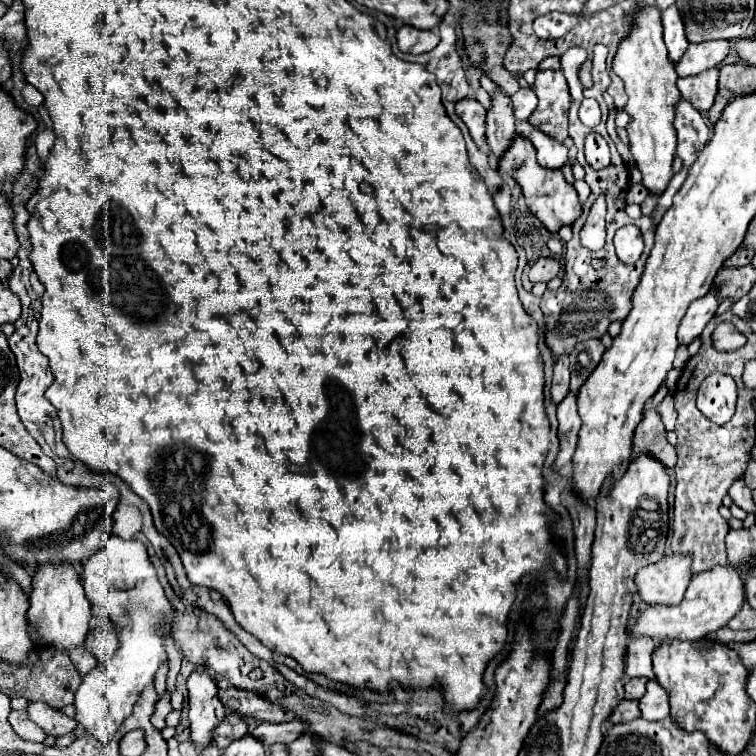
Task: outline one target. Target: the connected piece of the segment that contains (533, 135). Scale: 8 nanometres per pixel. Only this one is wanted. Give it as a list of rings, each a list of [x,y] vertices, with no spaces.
[[[515,122],[515,132],[517,136],[523,136],[533,142],[537,150],[537,160],[541,166],[563,168],[567,164],[567,148],[561,142],[553,140],[551,136],[533,128],[529,122]]]

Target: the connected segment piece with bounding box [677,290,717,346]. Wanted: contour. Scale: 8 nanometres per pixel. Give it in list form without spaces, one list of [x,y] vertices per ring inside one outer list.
[[[713,290],[707,292],[703,298],[695,300],[681,320],[681,326],[677,332],[679,346],[689,346],[695,338],[699,338],[703,328],[715,314],[715,310],[717,310],[717,294]]]

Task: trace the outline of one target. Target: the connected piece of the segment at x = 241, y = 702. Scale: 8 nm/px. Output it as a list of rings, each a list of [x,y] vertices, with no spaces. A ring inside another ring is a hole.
[[[227,690],[227,692],[219,692],[223,704],[227,704],[227,708],[235,710],[241,716],[253,716],[259,722],[291,722],[297,716],[293,712],[287,712],[285,708],[279,708],[277,704],[271,704],[269,700],[265,700],[263,696],[255,694],[255,692],[247,692],[247,690]]]

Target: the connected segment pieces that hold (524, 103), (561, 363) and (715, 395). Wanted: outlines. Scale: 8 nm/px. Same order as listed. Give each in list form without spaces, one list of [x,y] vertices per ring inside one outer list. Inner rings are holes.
[[[521,88],[517,94],[511,96],[511,102],[513,102],[513,114],[517,120],[527,120],[537,108],[537,96],[531,88]]]
[[[561,356],[555,364],[553,384],[551,384],[551,400],[553,404],[561,404],[561,400],[569,392],[569,358]]]
[[[713,372],[701,382],[696,405],[709,420],[723,425],[735,414],[737,384],[729,374]]]

